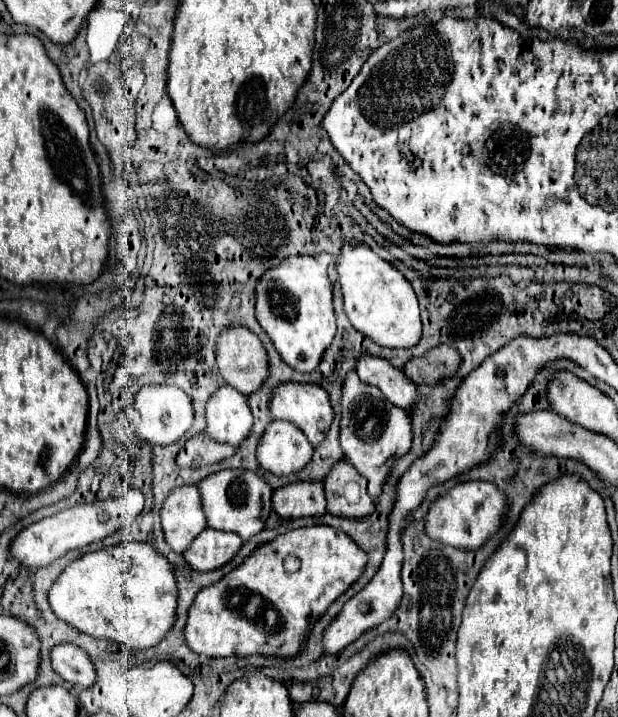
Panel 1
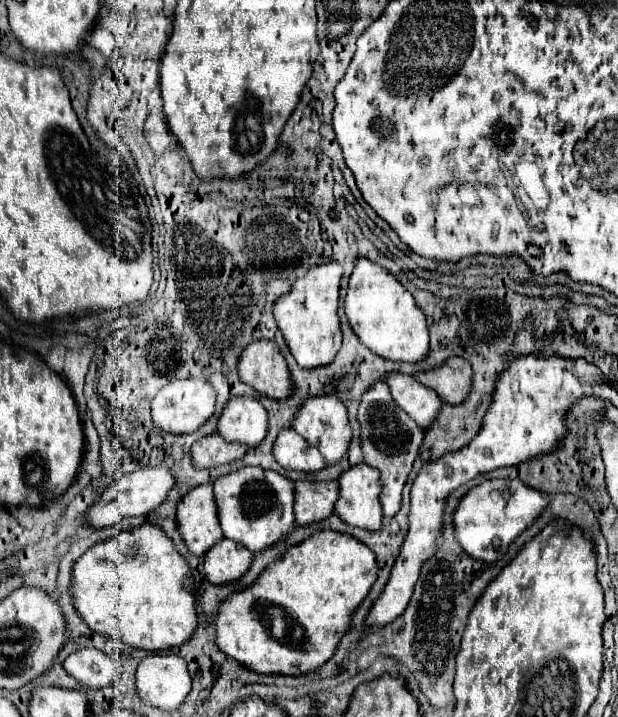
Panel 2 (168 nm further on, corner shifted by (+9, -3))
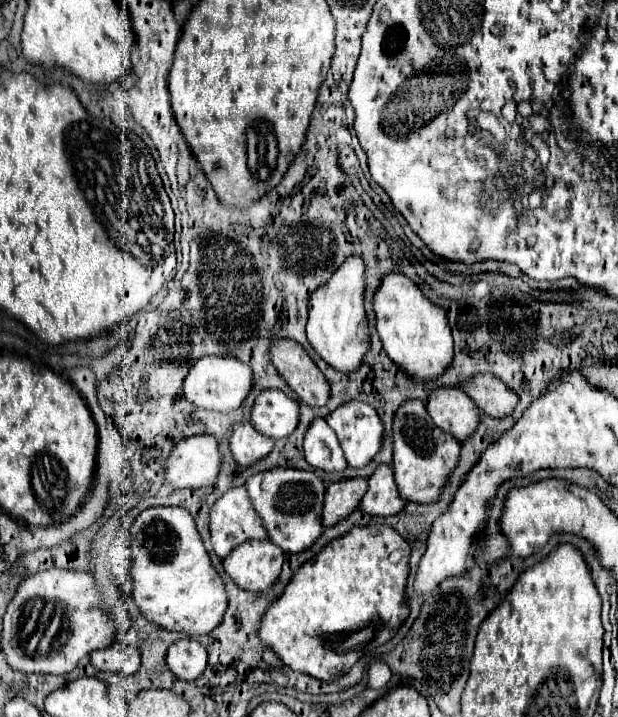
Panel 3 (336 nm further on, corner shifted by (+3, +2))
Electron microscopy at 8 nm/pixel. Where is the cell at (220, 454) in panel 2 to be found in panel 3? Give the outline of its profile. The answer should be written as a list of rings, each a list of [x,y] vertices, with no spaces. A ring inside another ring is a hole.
[[[250,422],[236,424],[232,434],[228,436],[228,442],[234,460],[244,468],[266,458],[274,446],[274,440],[260,434]]]

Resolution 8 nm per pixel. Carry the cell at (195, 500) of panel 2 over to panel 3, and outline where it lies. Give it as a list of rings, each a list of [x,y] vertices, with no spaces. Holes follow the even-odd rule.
[[[244,486],[230,488],[210,510],[212,546],[220,558],[228,556],[240,542],[268,540],[262,518],[256,514]]]

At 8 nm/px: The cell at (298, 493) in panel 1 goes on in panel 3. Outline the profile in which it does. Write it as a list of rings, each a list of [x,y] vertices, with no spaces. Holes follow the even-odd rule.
[[[350,478],[328,484],[328,496],[324,502],[324,526],[334,526],[348,518],[360,504],[368,490],[368,480]]]

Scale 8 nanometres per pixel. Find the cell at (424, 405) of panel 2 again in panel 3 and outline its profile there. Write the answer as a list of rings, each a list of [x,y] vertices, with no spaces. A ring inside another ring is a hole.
[[[460,388],[434,390],[426,408],[436,426],[460,442],[468,440],[476,432],[484,414],[476,402]]]

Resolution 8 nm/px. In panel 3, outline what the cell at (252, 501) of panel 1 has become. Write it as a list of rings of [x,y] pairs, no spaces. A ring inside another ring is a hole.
[[[276,468],[260,472],[246,482],[252,504],[262,516],[264,526],[270,534],[270,540],[278,544],[284,552],[302,552],[308,550],[324,532],[322,526],[322,506],[326,496],[326,484],[314,472],[294,470],[294,468]]]

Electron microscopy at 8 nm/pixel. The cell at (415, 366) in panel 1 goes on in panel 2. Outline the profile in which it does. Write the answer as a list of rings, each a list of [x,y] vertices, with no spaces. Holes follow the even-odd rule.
[[[450,357],[446,363],[440,367],[428,371],[428,373],[418,373],[414,375],[416,381],[422,385],[438,391],[438,395],[452,405],[464,403],[468,389],[470,389],[470,375],[472,367],[466,359],[462,357]]]

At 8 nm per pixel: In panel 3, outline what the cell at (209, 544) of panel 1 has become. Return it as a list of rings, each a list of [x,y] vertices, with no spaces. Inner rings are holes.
[[[268,540],[244,542],[224,558],[226,574],[242,590],[250,590],[254,594],[264,594],[278,582],[282,564],[284,552]]]

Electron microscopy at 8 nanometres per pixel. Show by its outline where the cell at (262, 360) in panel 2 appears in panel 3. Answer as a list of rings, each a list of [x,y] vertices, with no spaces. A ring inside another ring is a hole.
[[[280,338],[280,342],[272,344],[270,356],[302,402],[308,406],[324,406],[330,400],[330,384],[326,376],[298,342]]]

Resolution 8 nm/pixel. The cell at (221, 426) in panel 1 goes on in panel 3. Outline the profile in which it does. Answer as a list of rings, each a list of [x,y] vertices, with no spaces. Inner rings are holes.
[[[264,390],[252,406],[252,424],[268,438],[290,436],[300,422],[300,404],[282,390]]]

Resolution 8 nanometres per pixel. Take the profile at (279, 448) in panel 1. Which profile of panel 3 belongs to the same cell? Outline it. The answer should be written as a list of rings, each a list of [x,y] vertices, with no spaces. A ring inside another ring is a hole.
[[[316,418],[316,422],[312,422],[312,426],[308,428],[304,438],[304,454],[314,468],[326,472],[342,472],[344,468],[348,468],[334,430],[322,418]]]

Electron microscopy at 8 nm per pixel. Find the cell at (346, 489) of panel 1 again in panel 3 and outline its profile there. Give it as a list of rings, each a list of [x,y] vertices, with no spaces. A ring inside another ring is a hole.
[[[380,464],[368,478],[368,492],[360,502],[360,510],[374,516],[394,516],[406,506],[406,498],[400,496],[392,466]]]

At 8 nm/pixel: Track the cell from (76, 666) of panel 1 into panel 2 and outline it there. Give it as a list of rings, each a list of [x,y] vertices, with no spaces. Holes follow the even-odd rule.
[[[78,649],[62,663],[64,671],[88,689],[102,689],[120,675],[120,665],[98,649]]]

